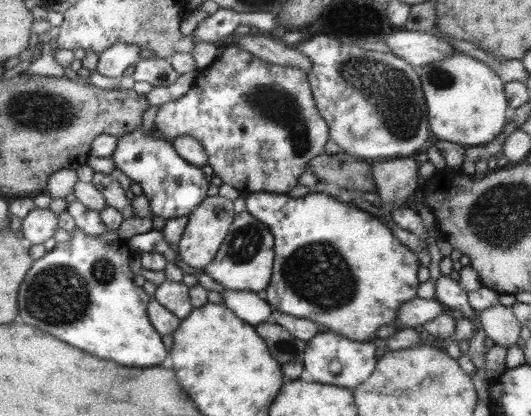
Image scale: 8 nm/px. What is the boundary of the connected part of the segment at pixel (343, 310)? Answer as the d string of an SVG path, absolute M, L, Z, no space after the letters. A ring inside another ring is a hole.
M315 191L302 197L272 192L244 192L242 196L246 211L266 224L274 236L271 280L262 295L275 310L318 322L351 340L369 342L383 324L395 326L400 306L417 297L419 252L407 249L377 215Z

